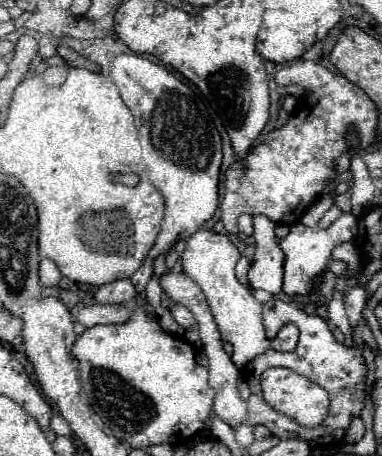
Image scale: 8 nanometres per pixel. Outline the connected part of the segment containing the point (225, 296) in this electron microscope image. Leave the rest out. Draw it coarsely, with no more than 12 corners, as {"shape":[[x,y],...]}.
{"shape":[[197,231],[181,257],[233,363],[271,347],[261,303],[235,277],[227,235]]}

